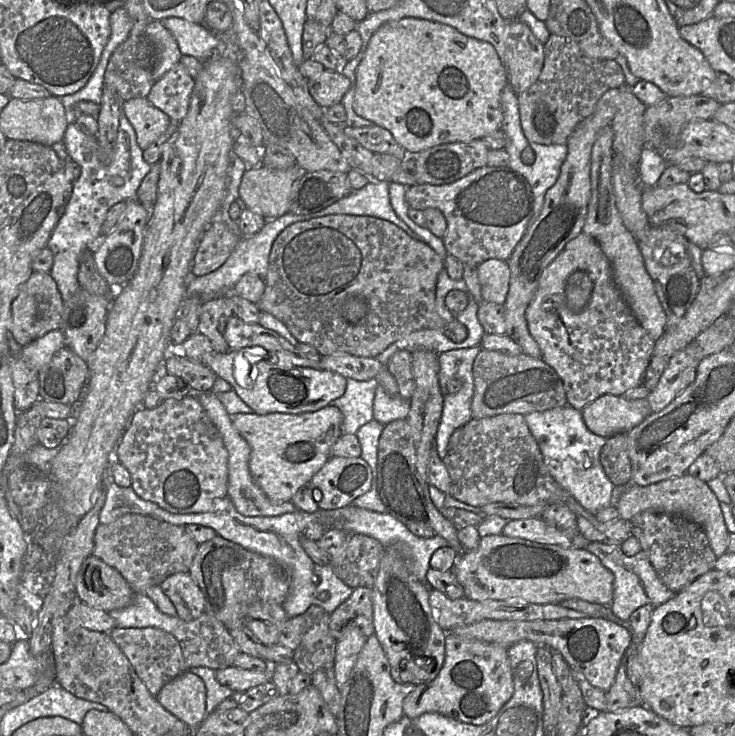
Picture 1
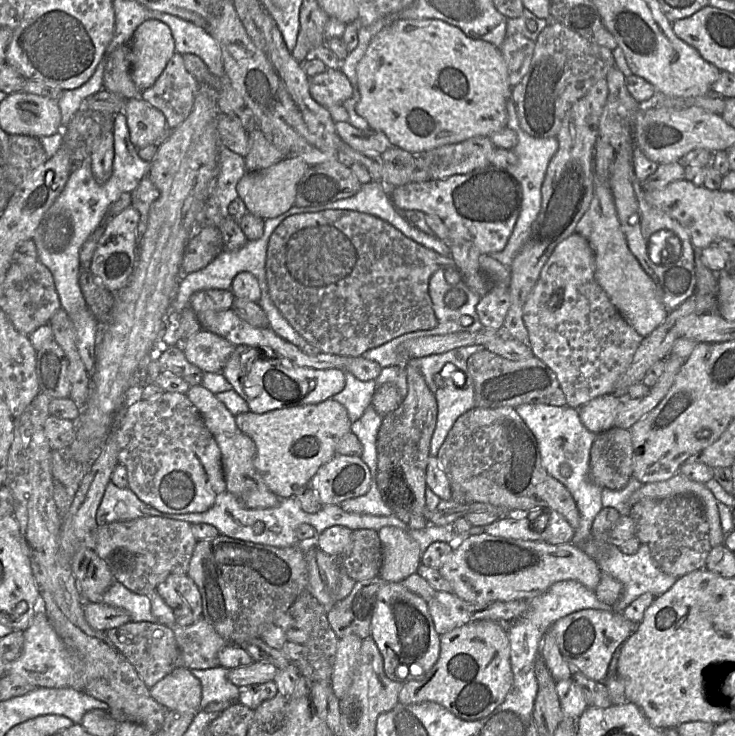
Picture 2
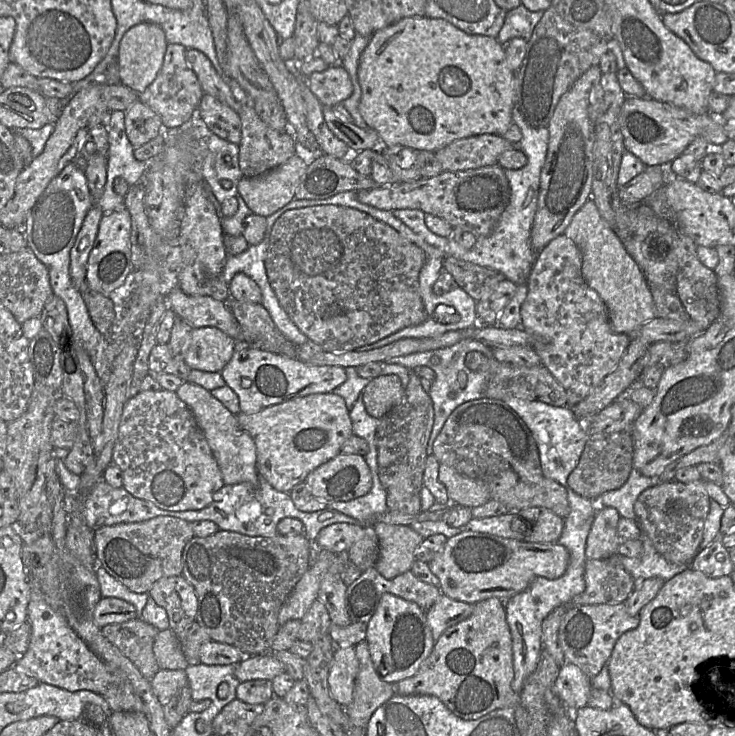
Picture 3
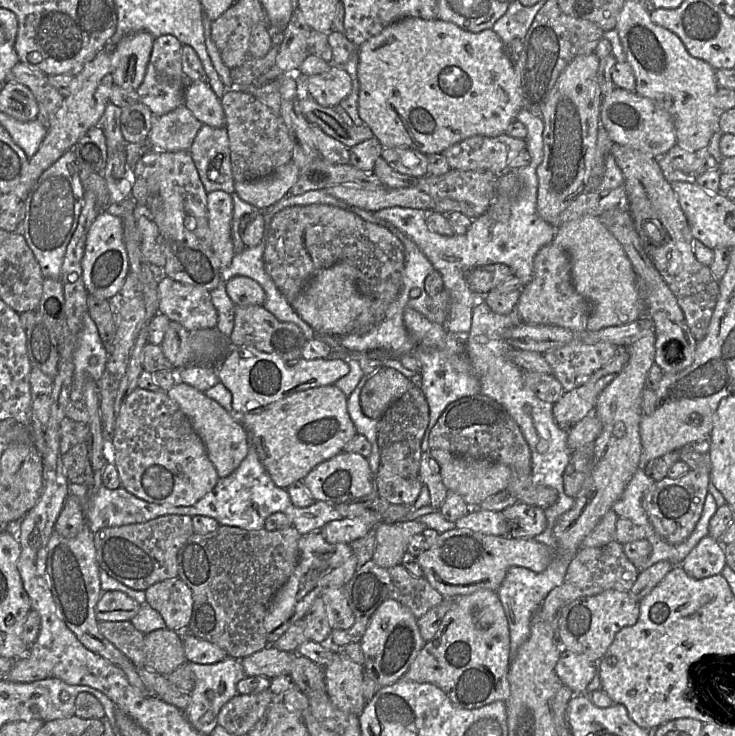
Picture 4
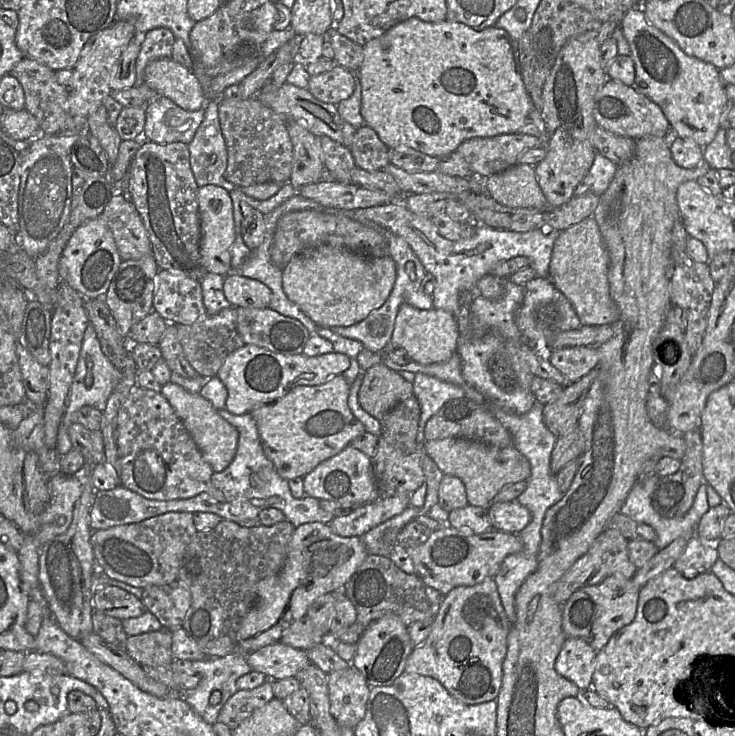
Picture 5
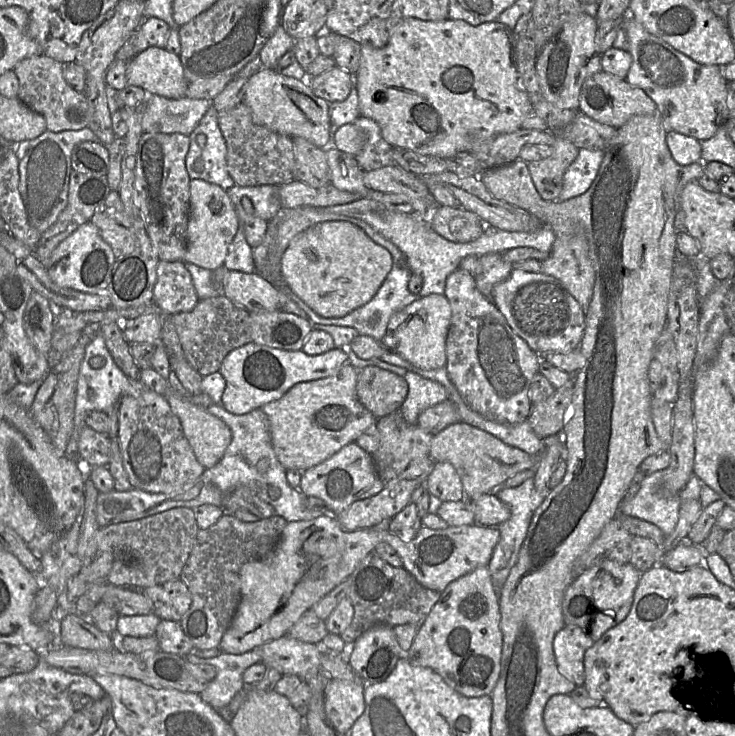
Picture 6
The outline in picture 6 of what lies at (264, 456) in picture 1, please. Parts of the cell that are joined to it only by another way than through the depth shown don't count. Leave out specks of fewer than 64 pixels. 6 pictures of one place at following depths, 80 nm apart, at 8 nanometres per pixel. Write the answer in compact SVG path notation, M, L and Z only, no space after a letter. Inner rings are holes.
M350 362L344 364L334 375L318 380L300 382L291 387L280 399L265 404L261 409L266 414L275 455L286 470L304 471L314 467L337 453L371 427L376 427L377 418L367 410L357 396L359 371Z

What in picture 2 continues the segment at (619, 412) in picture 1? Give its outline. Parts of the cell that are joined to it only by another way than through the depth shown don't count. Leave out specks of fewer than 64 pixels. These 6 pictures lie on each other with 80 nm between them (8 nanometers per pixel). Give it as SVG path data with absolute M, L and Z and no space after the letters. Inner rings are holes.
M613 394L598 396L578 409L584 426L594 434L600 434L615 427L620 398Z

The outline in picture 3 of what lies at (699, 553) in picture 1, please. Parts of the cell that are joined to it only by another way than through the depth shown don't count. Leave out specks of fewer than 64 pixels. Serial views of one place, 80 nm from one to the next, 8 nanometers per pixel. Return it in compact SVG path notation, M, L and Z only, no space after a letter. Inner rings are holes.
M678 480L655 481L639 495L634 504L636 522L642 534L649 537L656 551L666 561L690 565L701 551L710 501L704 480L690 483Z

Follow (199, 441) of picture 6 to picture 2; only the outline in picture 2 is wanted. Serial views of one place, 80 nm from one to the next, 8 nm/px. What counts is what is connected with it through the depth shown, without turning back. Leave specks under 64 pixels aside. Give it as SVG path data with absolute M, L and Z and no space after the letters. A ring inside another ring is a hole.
M201 385L190 386L186 396L199 411L221 451L226 490L232 493L246 508L265 509L276 507L280 499L267 488L254 466L255 443L238 429L235 416L211 391Z

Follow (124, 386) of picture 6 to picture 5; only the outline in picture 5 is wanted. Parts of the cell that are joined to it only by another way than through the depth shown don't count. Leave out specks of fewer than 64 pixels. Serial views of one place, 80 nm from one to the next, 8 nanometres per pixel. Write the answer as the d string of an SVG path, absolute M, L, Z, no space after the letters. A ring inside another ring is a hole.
M90 324L84 333L80 356L70 388L68 405L59 427L56 450L60 456L67 454L73 449L68 430L72 423L76 423L77 411L83 406L93 406L104 411L107 400L121 379L122 373L103 353L97 333L93 326ZM88 358L91 358L93 361L91 370L88 370L87 368L86 361Z

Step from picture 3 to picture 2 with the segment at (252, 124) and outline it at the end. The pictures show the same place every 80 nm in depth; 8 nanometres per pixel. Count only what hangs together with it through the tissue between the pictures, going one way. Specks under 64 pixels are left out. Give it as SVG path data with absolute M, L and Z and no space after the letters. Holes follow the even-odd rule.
M260 129L248 133L249 153L244 157L246 171L254 173L282 161L285 156L270 143Z

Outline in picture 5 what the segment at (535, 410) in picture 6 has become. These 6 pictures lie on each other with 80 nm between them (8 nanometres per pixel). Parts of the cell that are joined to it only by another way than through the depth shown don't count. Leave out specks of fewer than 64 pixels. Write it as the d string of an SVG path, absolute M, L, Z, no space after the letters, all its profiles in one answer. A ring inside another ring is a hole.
M593 369L576 382L567 383L555 400L544 405L544 423L557 438L577 427L584 400L595 376Z

